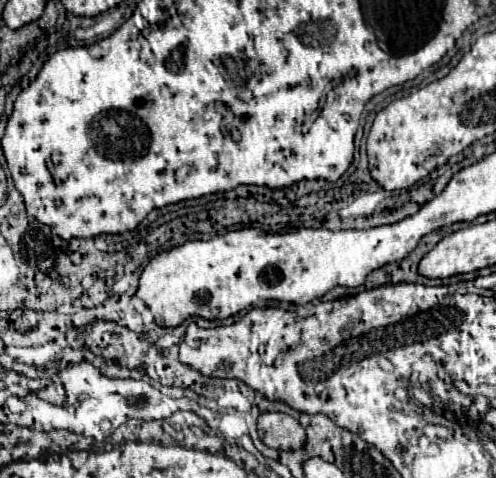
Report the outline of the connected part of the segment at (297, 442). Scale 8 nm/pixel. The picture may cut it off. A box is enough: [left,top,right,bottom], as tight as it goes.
[258,413,306,451]

